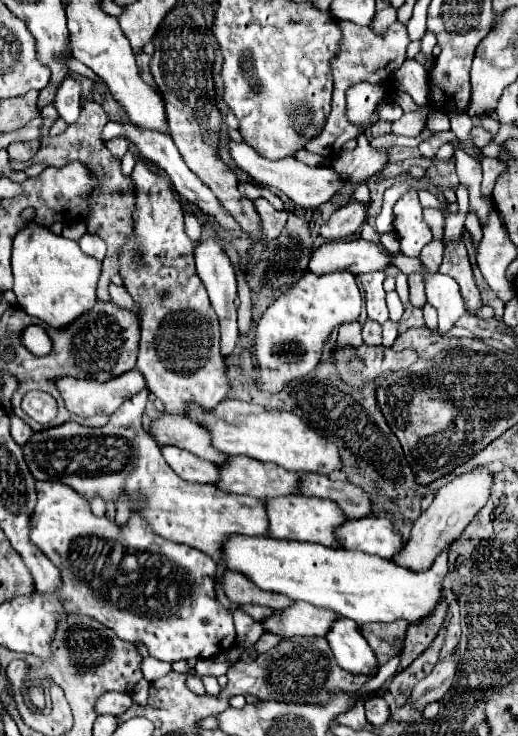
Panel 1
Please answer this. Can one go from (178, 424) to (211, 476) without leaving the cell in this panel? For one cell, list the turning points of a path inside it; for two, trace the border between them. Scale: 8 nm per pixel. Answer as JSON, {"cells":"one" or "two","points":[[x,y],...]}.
{"cells":"two","points":[[160,446],[172,445],[180,447],[201,459],[212,461],[218,464],[218,466]]}

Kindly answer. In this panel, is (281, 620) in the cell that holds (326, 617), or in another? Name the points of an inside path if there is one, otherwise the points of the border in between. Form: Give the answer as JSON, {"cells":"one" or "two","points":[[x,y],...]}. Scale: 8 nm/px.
{"cells":"one","points":[[303,617]]}

